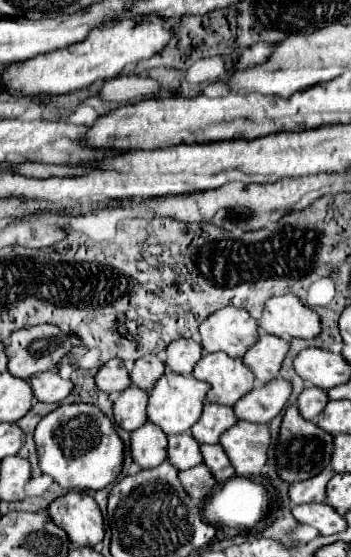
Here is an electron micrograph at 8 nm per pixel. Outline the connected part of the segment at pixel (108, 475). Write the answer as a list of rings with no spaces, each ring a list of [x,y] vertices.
[[[72,403],[72,405],[60,405],[52,413],[48,413],[34,431],[34,441],[38,449],[38,461],[40,469],[54,477],[62,487],[68,489],[104,489],[106,485],[114,483],[116,477],[122,473],[124,465],[124,441],[116,431],[116,423],[102,413],[96,405],[90,403]]]

